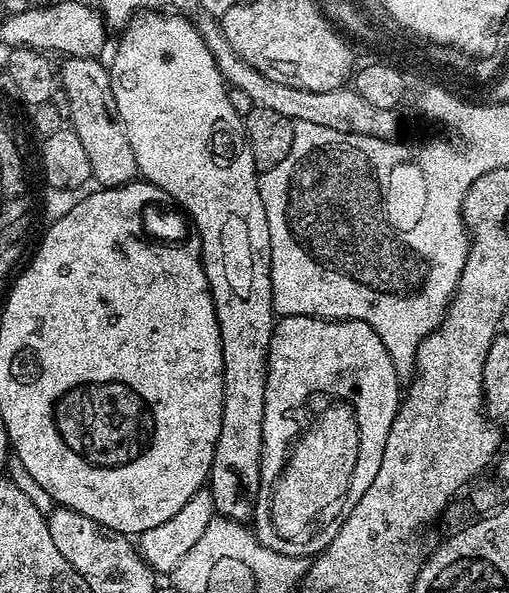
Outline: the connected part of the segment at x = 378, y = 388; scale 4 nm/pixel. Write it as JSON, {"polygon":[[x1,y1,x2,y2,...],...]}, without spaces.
{"polygon":[[287,315,276,320,269,346,267,389,263,397,263,456,280,453,281,419,299,410,308,401,309,395,316,391,326,391,334,395,334,400,344,401,357,419,359,453,347,494,350,500,356,501,367,493,367,489,371,489,371,481,375,481,375,476,379,474,379,465,387,449,387,433,391,433,391,425,397,420,403,398,403,383,391,361,391,353,387,353,387,345,379,341,379,333,375,333,371,325,354,319,316,319,306,315]]}

